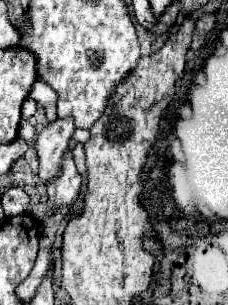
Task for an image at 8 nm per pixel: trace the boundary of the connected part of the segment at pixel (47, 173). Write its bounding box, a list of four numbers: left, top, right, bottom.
[36,120,74,184]

